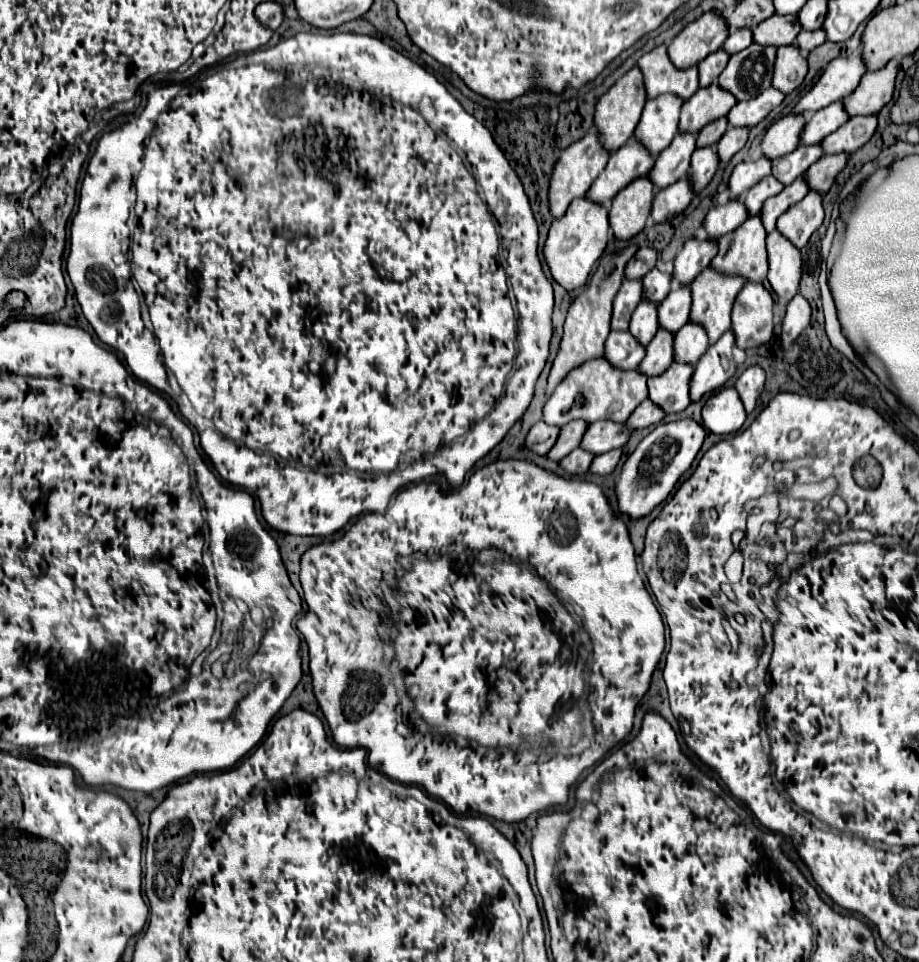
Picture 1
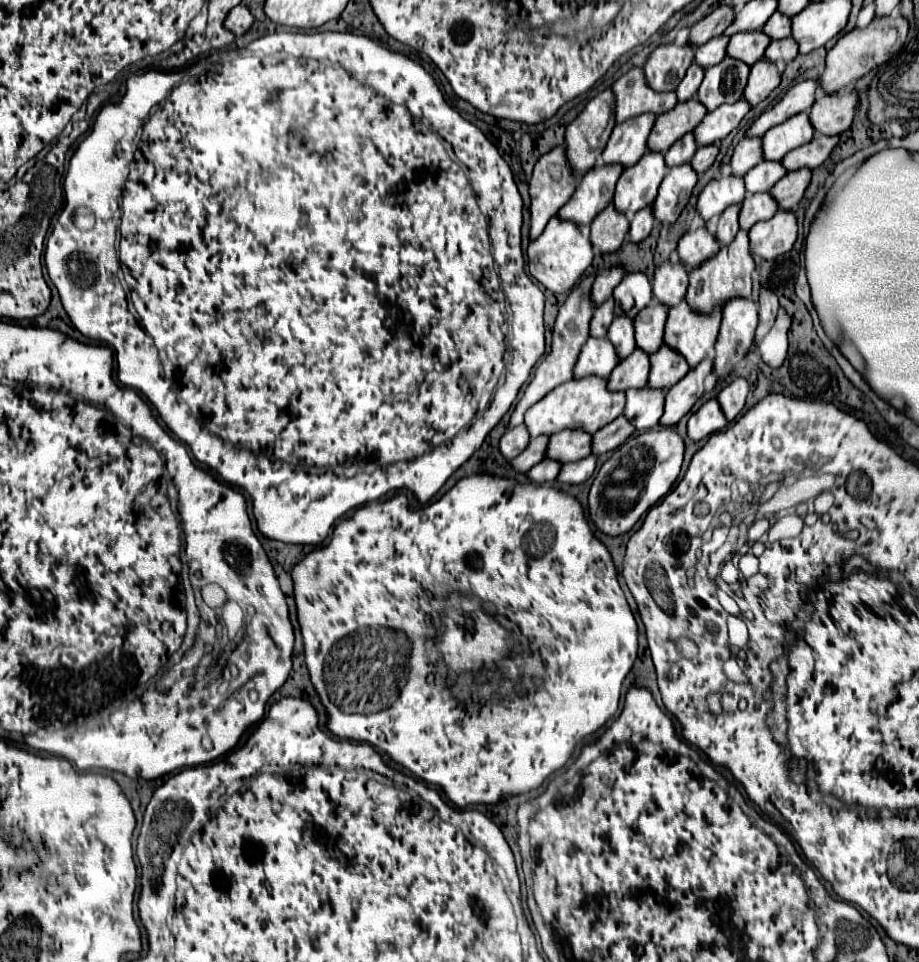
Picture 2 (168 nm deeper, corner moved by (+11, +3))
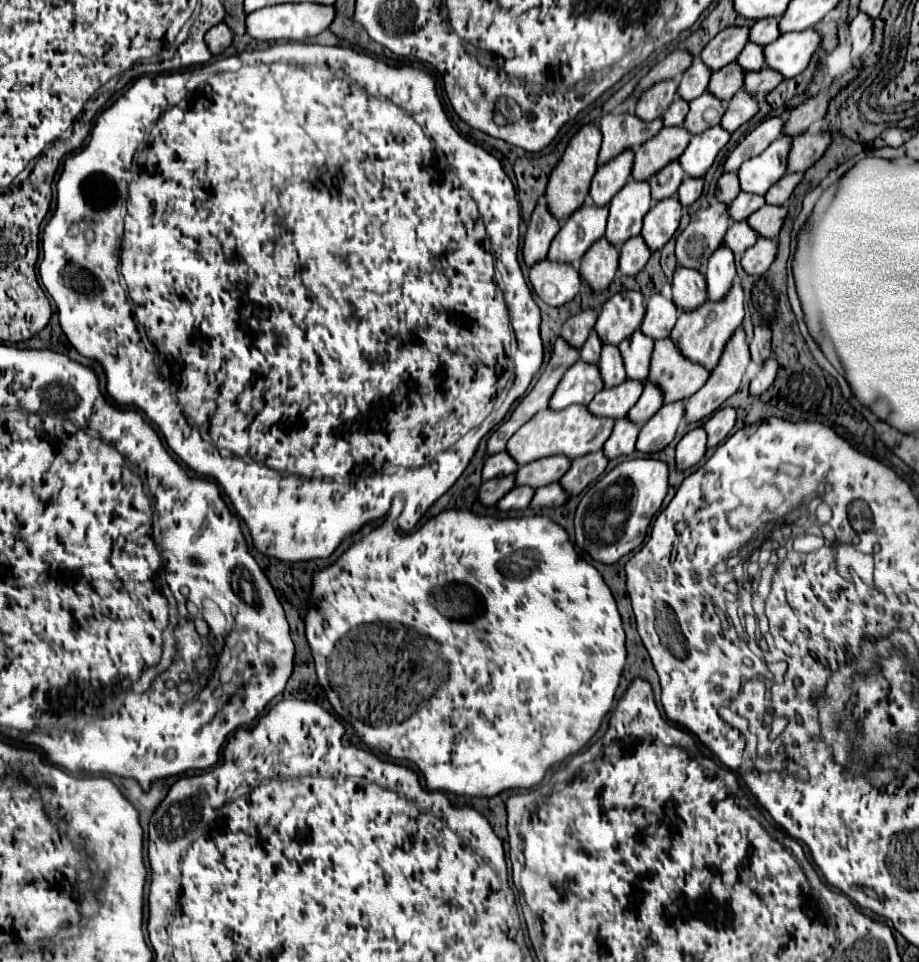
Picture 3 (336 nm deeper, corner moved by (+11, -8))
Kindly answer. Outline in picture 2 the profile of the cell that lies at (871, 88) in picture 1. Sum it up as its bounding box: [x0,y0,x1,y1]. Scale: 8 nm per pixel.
[809,89,857,135]

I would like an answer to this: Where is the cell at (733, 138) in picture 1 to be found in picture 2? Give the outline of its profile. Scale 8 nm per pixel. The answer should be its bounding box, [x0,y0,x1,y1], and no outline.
[691,145,719,175]

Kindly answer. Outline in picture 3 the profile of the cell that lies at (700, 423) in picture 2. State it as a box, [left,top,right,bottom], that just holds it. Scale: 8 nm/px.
[677,428,707,470]

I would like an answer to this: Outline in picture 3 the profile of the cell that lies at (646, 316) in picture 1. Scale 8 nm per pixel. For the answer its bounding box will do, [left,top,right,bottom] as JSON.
[599,346,627,388]

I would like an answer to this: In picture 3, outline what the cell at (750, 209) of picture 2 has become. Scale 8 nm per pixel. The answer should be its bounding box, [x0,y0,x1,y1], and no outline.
[723,222,757,252]

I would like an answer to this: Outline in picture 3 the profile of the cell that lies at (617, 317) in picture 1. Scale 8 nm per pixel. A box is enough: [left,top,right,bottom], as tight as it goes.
[581,330,601,364]

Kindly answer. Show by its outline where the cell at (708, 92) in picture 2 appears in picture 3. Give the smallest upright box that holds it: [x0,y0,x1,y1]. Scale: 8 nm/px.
[683,90,727,134]

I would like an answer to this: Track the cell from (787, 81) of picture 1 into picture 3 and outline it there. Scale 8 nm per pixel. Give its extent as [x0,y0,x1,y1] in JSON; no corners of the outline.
[721,90,759,132]

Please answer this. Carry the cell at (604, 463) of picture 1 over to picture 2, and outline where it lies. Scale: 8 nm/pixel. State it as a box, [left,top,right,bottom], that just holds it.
[557,455,597,485]

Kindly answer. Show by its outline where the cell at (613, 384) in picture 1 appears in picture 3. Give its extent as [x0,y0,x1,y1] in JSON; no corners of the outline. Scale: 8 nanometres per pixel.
[507,406,613,466]

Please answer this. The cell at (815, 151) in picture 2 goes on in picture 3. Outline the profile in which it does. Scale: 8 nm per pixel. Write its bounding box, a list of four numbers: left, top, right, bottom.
[765,172,805,204]

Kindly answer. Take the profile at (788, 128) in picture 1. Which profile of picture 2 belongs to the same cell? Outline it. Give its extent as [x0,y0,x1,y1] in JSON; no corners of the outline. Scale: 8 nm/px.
[729,139,761,177]

